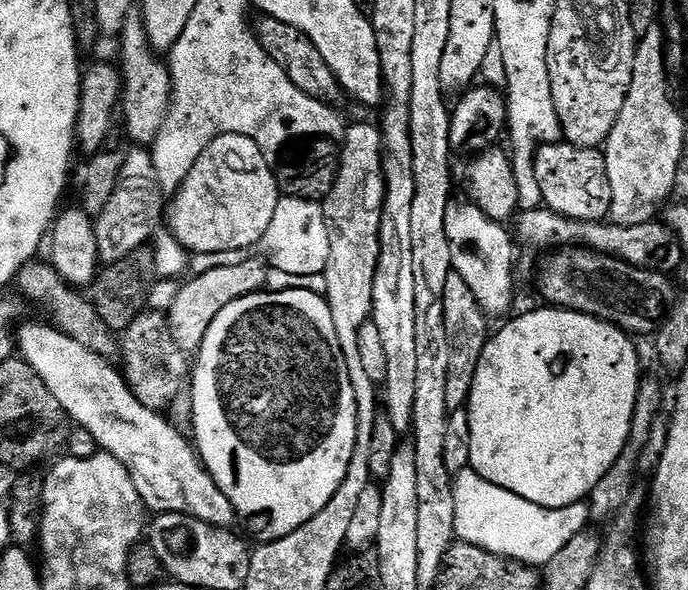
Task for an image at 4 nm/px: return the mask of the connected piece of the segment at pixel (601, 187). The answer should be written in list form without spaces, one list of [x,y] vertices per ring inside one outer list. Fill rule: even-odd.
[[[567,142],[541,144],[536,150],[534,174],[542,190],[543,207],[582,222],[603,221],[611,213],[610,178],[600,148],[579,148]]]

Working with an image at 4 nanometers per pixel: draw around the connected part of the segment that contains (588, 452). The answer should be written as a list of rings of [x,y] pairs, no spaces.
[[[539,307],[533,312],[524,312],[521,316],[513,315],[505,328],[500,328],[497,332],[495,329],[488,337],[488,345],[482,350],[482,358],[478,358],[478,370],[474,374],[466,405],[470,422],[470,467],[482,478],[486,478],[486,482],[494,482],[494,486],[502,486],[502,490],[510,490],[518,494],[518,498],[526,498],[526,502],[534,502],[543,508],[565,508],[587,501],[594,486],[598,486],[598,482],[606,478],[609,470],[620,461],[620,455],[629,447],[642,367],[636,353],[635,339],[623,332],[617,324],[565,308]]]

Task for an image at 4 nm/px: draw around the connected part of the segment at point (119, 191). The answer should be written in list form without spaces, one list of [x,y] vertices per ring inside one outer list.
[[[134,146],[130,150],[125,160],[121,161],[118,182],[115,183],[114,193],[108,205],[94,220],[98,257],[105,265],[126,257],[140,247],[145,247],[153,237],[157,227],[156,220],[159,216],[161,219],[164,210],[151,151],[142,146]]]

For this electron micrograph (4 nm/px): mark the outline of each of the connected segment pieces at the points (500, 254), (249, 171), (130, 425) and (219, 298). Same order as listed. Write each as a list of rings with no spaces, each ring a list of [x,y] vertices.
[[[457,199],[448,205],[446,210],[446,238],[450,242],[450,258],[452,259],[452,271],[455,275],[470,286],[474,298],[478,298],[478,306],[489,318],[495,316],[507,317],[513,311],[512,308],[512,240],[513,233],[507,232],[505,225],[498,220],[491,218],[476,204],[467,199]]]
[[[226,134],[214,138],[210,146],[202,150],[198,162],[194,162],[190,174],[186,174],[179,190],[171,197],[172,205],[168,204],[166,208],[166,228],[189,254],[244,252],[259,245],[260,239],[266,234],[266,226],[270,226],[274,218],[274,210],[280,197],[276,173],[269,157],[264,156],[262,150],[258,150],[258,146],[250,138],[242,134]]]
[[[28,324],[18,332],[18,352],[19,355],[31,366],[46,382],[50,394],[58,398],[58,402],[68,413],[69,421],[73,425],[90,430],[90,434],[96,440],[97,445],[103,451],[109,452],[134,478],[134,486],[138,494],[144,499],[145,509],[153,513],[163,514],[165,512],[180,512],[183,516],[193,516],[202,522],[212,524],[216,528],[233,527],[232,523],[238,520],[234,506],[226,494],[214,482],[214,478],[204,467],[195,447],[191,443],[184,441],[184,436],[159,412],[150,410],[134,398],[134,394],[128,389],[121,369],[111,368],[112,364],[98,353],[92,353],[82,343],[76,342],[53,326],[46,324]]]
[[[246,258],[238,262],[238,266],[222,266],[201,276],[192,276],[189,284],[181,283],[180,293],[166,315],[174,342],[178,342],[183,352],[192,354],[200,349],[206,338],[206,330],[210,330],[210,322],[214,322],[214,318],[218,318],[218,314],[222,314],[222,310],[230,306],[230,302],[234,302],[239,296],[261,291],[265,287],[266,274],[270,268],[263,259],[260,260]]]

